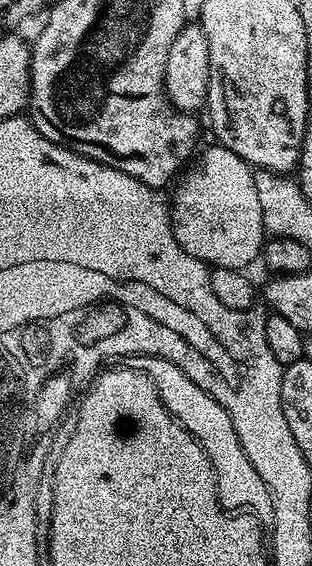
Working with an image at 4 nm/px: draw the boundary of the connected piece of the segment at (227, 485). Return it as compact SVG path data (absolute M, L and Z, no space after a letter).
M138 353L127 358L126 365L148 376L150 383L158 387L158 395L166 411L170 411L172 418L182 423L182 427L186 427L186 431L190 431L190 435L204 448L216 472L220 506L229 511L252 513L262 525L272 524L272 496L266 483L262 483L262 475L254 471L254 463L250 463L246 451L242 451L238 431L234 431L234 423L230 423L226 407L222 407L214 395L206 395L206 391L202 391L202 387L198 387L198 383L194 383L194 379L190 379L182 367L170 363L170 359Z

